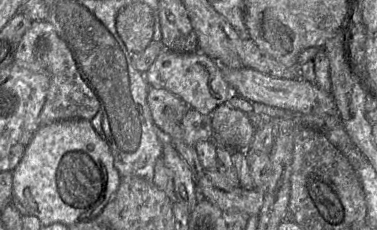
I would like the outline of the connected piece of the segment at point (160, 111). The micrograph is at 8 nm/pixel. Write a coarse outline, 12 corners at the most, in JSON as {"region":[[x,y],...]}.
{"region":[[152,86],[147,102],[155,125],[169,139],[188,105]]}

